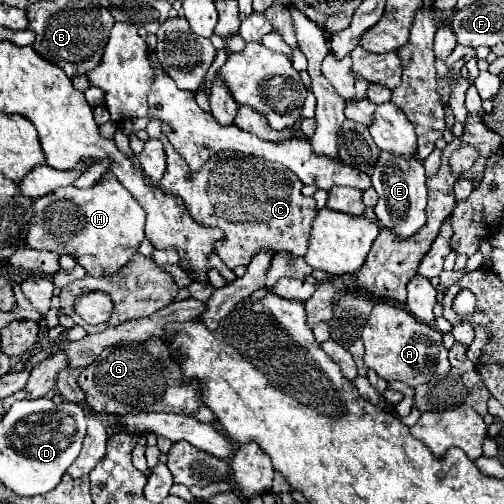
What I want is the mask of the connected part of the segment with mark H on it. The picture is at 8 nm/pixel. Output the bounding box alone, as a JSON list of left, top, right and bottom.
[26,172,146,276]

